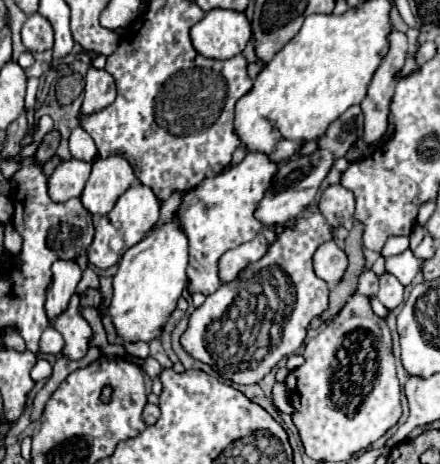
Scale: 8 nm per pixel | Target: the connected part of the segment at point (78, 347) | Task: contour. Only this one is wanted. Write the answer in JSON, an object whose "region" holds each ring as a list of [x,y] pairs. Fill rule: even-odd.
{"region":[[[74,295],[70,299],[68,309],[54,321],[50,321],[50,327],[60,331],[64,335],[66,347],[64,355],[68,359],[82,359],[88,351],[88,341],[92,337],[90,325],[80,317],[80,297]]]}

